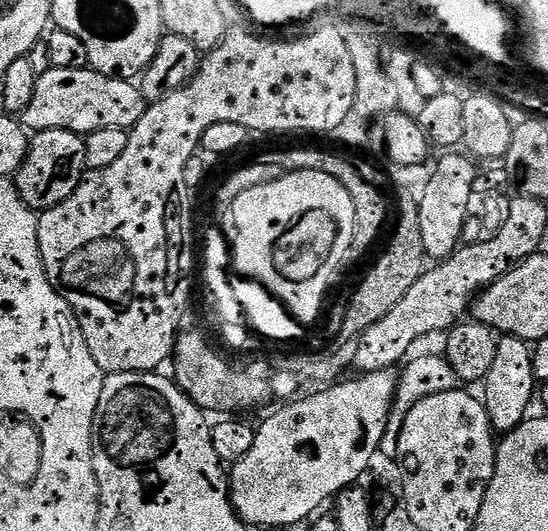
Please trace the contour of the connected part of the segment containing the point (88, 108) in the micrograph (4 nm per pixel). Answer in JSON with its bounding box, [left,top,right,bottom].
[22,68,146,135]

